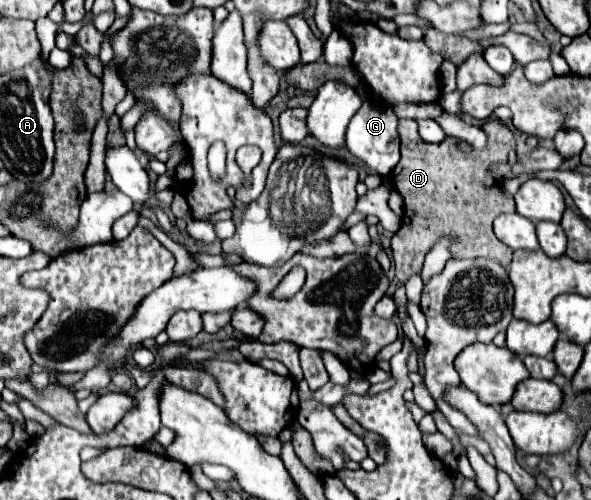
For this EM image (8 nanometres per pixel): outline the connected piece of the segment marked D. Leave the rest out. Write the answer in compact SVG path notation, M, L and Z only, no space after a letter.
M404 119L398 123L402 157L390 179L404 199L402 227L392 237L392 255L400 283L406 283L410 275L418 273L422 269L424 255L430 251L434 241L440 235L450 233L460 237L452 257L492 257L504 267L510 265L512 249L496 239L492 221L500 213L514 213L514 199L496 185L496 181L488 175L488 167L492 163L508 161L508 153L514 149L514 135L500 121L488 121L482 129L488 135L486 151L472 149L464 153L458 149L458 139L448 137L442 143L426 143L418 133L416 121Z

